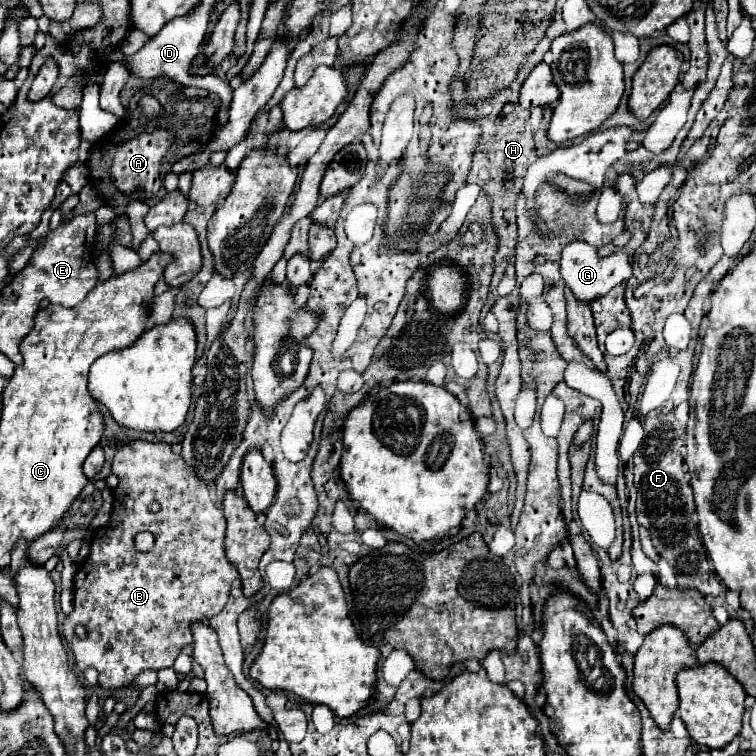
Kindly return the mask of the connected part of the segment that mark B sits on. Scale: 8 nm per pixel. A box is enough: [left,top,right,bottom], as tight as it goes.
[62,440,238,690]

